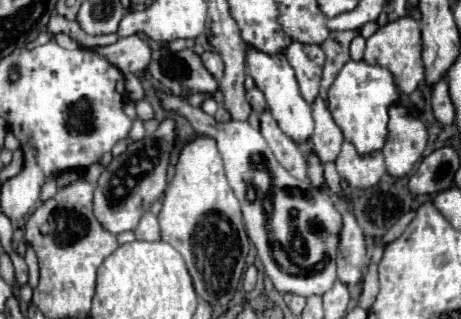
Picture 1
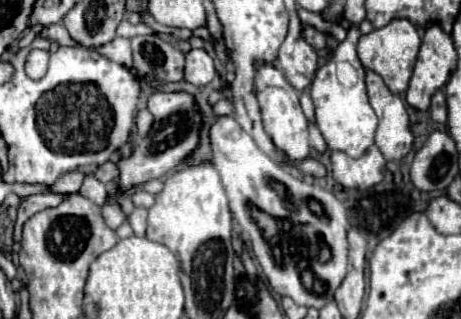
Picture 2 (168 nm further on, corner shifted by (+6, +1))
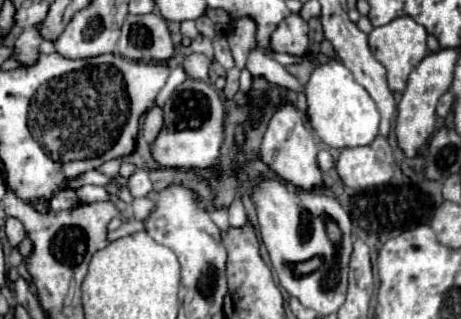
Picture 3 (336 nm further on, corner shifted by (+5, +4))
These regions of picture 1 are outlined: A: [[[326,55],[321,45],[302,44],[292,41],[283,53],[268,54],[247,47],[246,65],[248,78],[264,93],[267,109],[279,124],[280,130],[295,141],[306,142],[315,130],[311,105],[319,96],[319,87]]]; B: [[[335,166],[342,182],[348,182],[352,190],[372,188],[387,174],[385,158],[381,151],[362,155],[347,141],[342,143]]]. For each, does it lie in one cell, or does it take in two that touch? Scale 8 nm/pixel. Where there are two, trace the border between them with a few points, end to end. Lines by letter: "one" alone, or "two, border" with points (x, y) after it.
A: two, border (284, 53), (297, 81), (299, 94), (305, 101), (311, 104)
B: one

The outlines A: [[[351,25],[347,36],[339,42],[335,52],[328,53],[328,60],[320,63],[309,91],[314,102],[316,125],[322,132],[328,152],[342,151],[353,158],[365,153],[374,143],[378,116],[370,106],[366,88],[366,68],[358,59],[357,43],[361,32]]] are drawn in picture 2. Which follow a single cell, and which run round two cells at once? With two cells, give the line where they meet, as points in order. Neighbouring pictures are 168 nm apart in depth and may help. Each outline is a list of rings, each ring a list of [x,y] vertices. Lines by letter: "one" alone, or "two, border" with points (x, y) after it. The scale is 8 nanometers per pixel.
A: one

